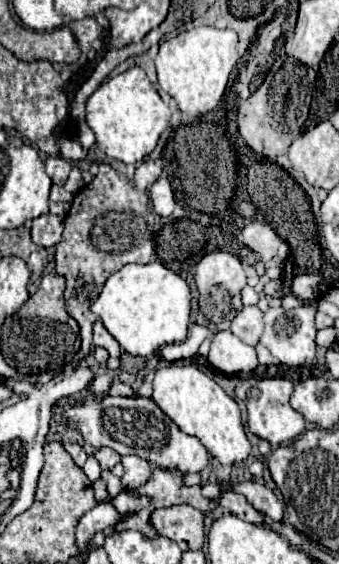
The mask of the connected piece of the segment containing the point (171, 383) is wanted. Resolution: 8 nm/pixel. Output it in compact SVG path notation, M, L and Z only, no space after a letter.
M172 364L156 372L152 386L154 386L152 400L158 404L158 408L184 434L196 436L220 464L236 464L248 458L252 444L246 438L240 408L210 376L206 376L192 364L190 366Z

